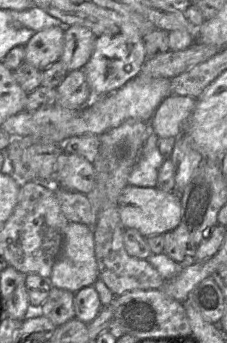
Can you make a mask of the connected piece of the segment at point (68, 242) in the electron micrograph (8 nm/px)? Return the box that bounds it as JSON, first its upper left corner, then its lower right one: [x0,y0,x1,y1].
[49,223,99,293]

